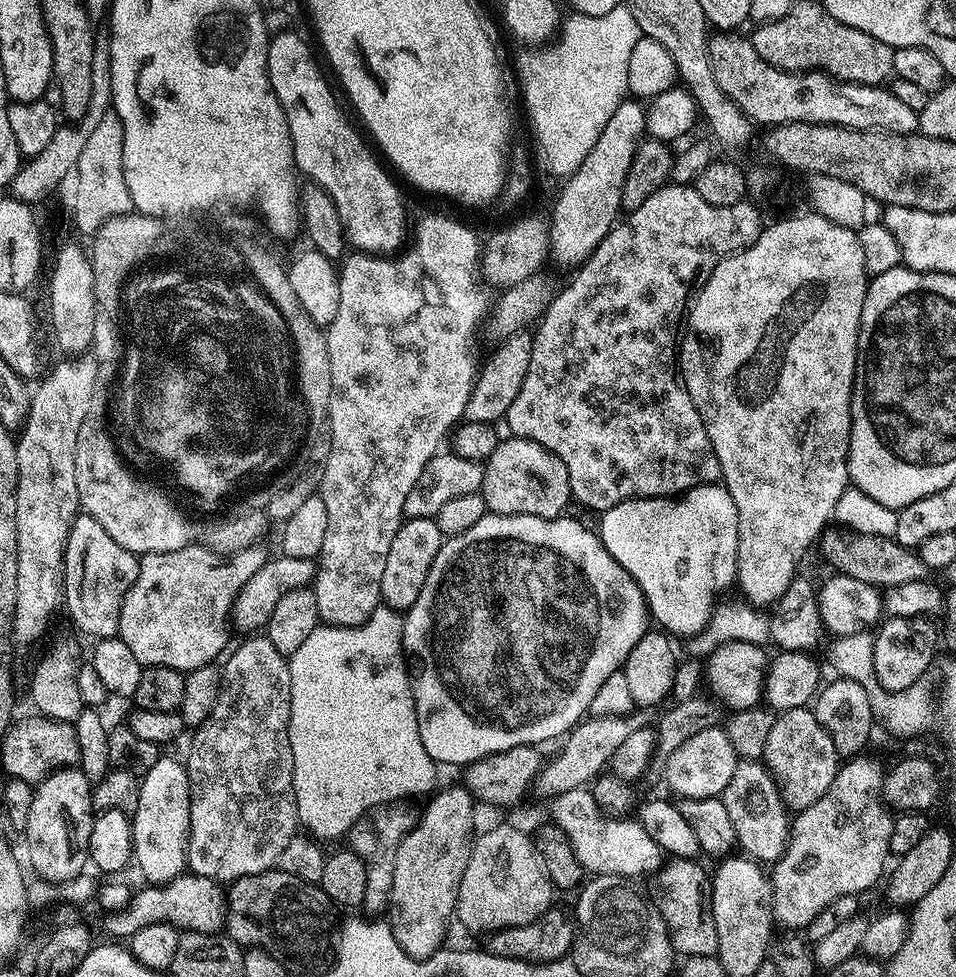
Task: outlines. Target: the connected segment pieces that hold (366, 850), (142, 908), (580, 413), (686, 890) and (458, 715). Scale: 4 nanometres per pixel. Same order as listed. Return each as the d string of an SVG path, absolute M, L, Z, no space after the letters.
M388 802L377 806L367 814L359 817L350 825L346 839L347 847L366 866L366 898L363 911L383 913L388 906L388 896L392 893L394 882L394 858L398 858L398 846L406 838L406 834L416 825L418 816L404 805L404 802Z
M181 874L166 884L144 886L141 892L133 891L127 907L120 912L111 913L107 919L108 932L112 935L109 937L112 938L130 938L138 934L142 926L155 924L169 924L181 933L220 934L225 931L228 922L228 898L221 881Z
M675 182L665 184L654 194L650 194L646 202L631 209L625 220L623 217L609 230L606 238L602 238L599 246L588 255L588 259L575 269L573 276L576 277L565 288L563 285L553 296L542 319L535 325L536 334L531 337L532 353L529 370L518 396L510 404L507 412L506 423L508 422L509 428L507 431L511 435L538 442L563 462L568 471L572 500L575 503L585 504L586 507L593 508L596 514L602 514L606 509L618 506L620 500L630 500L637 496L679 496L690 488L697 488L700 484L715 484L721 479L718 454L714 454L714 446L706 434L706 426L690 394L678 379L674 365L678 360L678 341L682 335L682 325L685 323L686 313L694 293L700 285L705 284L710 274L714 274L718 262L722 262L727 256L732 256L736 252L741 252L743 248L748 248L760 237L762 231L760 212L754 205L748 203L747 199L742 199L734 206L714 206L706 202L706 198L702 198L702 194L698 194L694 186L688 185L687 188L686 185L675 184Z
M669 859L658 873L660 900L658 907L668 927L672 947L681 957L714 956L718 946L716 923L712 913L712 881L710 872L695 859Z
M489 514L478 522L474 522L474 526L470 526L470 530L466 530L466 534L447 537L443 546L438 550L438 558L434 558L434 566L430 566L430 574L426 574L426 586L422 586L422 594L418 594L418 602L414 602L414 606L408 609L404 616L404 655L408 666L408 679L412 682L412 697L418 718L418 734L422 738L422 746L426 746L426 754L429 760L435 760L437 765L460 764L459 766L467 766L476 760L480 760L483 756L492 756L495 752L510 750L514 746L522 746L523 744L540 746L543 745L543 740L552 740L555 736L560 735L560 737L563 737L571 732L581 720L585 719L590 702L594 702L594 694L598 694L602 682L606 682L606 678L610 678L610 674L623 669L624 659L630 654L630 650L634 650L636 643L642 639L645 632L649 631L650 613L648 604L644 601L644 595L638 586L638 582L634 582L631 574L614 559L610 550L606 550L606 546L600 541L599 535L593 529L591 532L586 525L568 519L567 515L558 516L554 520L543 520L537 516L497 516Z

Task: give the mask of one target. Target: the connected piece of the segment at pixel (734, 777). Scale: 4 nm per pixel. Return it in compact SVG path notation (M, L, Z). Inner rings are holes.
M737 759L734 774L730 774L730 782L726 782L722 799L734 825L739 851L761 865L775 865L788 845L790 816L775 778L763 763L760 760Z

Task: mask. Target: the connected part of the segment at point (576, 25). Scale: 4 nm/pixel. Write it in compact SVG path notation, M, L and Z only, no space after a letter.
M624 2L614 6L614 10L609 10L607 14L572 14L569 17L564 25L559 25L560 37L556 41L553 39L543 46L533 47L536 48L533 52L524 52L520 56L520 88L524 91L524 108L528 111L536 144L544 155L544 164L559 178L572 176L574 170L582 166L582 158L586 158L594 142L598 142L602 126L610 122L614 110L618 110L618 106L629 95L630 54L634 54L642 38L638 22L634 22L634 14L630 14Z

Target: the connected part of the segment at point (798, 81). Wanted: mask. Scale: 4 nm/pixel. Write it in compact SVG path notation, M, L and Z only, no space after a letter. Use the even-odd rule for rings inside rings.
M716 34L709 39L708 53L718 86L757 125L775 126L790 122L837 124L843 128L875 128L877 132L910 134L918 128L918 114L910 110L887 87L845 84L823 72L796 75L766 62L754 50L747 35Z

